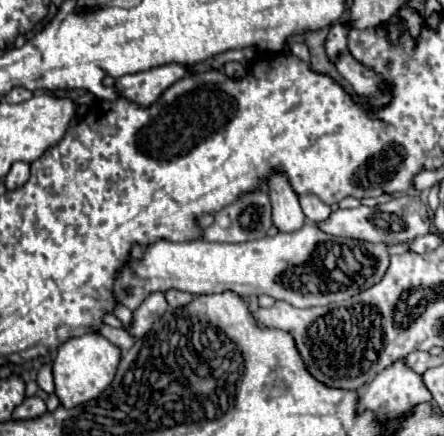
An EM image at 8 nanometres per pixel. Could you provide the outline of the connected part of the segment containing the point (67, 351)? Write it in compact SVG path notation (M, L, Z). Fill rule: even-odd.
M98 332L84 334L80 338L72 338L64 342L58 348L56 358L52 362L54 386L56 386L56 396L60 400L60 406L74 408L100 396L100 392L104 392L104 388L108 388L108 384L112 382L112 376L116 374L118 368L118 360L120 360L120 350Z

